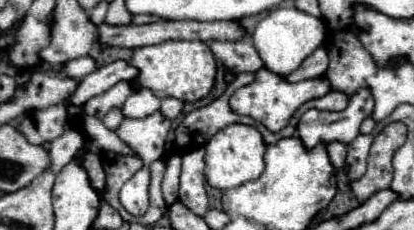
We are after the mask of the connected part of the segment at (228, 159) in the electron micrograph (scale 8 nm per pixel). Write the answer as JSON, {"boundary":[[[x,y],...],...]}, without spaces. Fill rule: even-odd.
{"boundary":[[[233,123],[223,127],[219,133],[215,133],[215,137],[209,139],[207,147],[205,147],[205,177],[207,183],[211,187],[217,189],[231,189],[231,187],[239,187],[247,181],[259,179],[263,169],[265,169],[265,141],[261,137],[261,133],[251,127],[251,125],[241,125],[241,123]]]}

